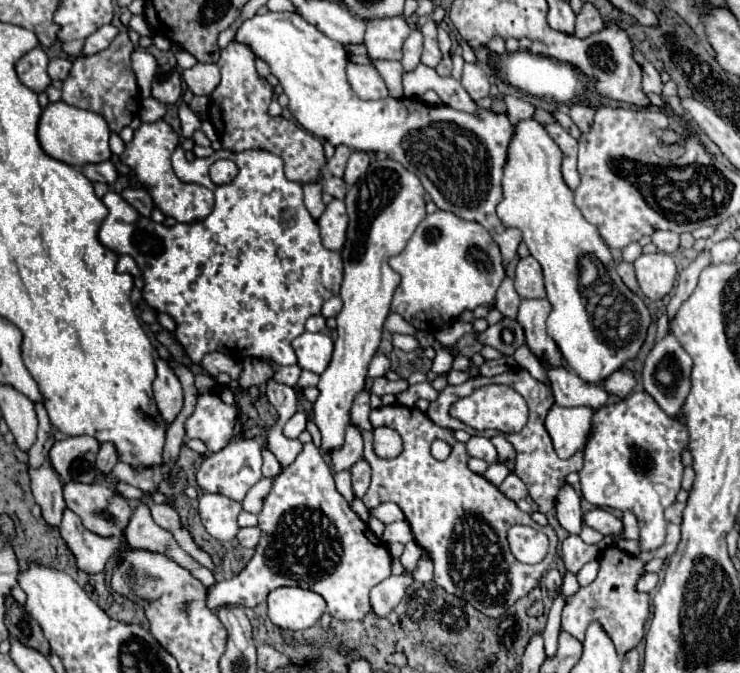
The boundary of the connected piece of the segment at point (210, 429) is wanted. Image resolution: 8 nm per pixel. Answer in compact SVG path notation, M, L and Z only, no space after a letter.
M198 395L196 411L186 421L186 437L202 439L210 453L224 449L234 435L236 407L226 405L218 395Z

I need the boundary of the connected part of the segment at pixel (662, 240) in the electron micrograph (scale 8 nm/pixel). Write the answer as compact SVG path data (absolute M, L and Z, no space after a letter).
M656 231L652 235L652 243L664 251L664 253L674 253L680 245L680 239L678 239L678 233L672 233L672 231Z

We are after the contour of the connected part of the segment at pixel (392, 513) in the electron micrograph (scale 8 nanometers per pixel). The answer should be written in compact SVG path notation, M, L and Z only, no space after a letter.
M382 503L376 509L372 509L372 513L382 521L382 523L392 523L392 521L402 521L404 513L396 503Z

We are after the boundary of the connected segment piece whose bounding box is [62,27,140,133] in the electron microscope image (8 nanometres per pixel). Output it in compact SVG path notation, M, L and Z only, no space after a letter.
M120 27L118 37L112 41L112 45L96 55L90 57L78 57L72 65L72 71L62 87L62 101L80 109L94 111L106 119L110 129L114 133L120 133L122 127L130 125L134 115L138 113L140 97L138 97L138 83L136 75L132 71L130 55L134 51L134 45L128 37L128 31Z

